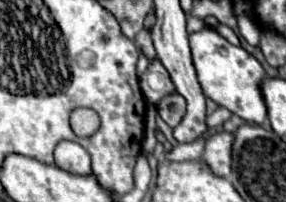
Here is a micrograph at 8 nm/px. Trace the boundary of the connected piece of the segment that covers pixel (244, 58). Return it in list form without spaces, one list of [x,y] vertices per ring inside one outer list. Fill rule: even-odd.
[[[210,27],[190,33],[190,51],[200,87],[208,99],[212,99],[216,105],[226,107],[228,111],[232,111],[234,115],[242,117],[248,123],[260,125],[266,121],[266,107],[260,91],[260,81],[264,79],[266,73],[262,65],[248,51],[230,45]]]

